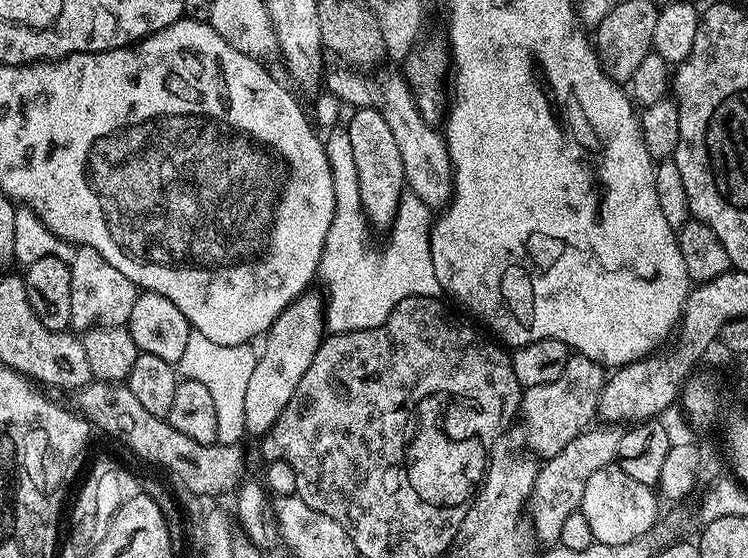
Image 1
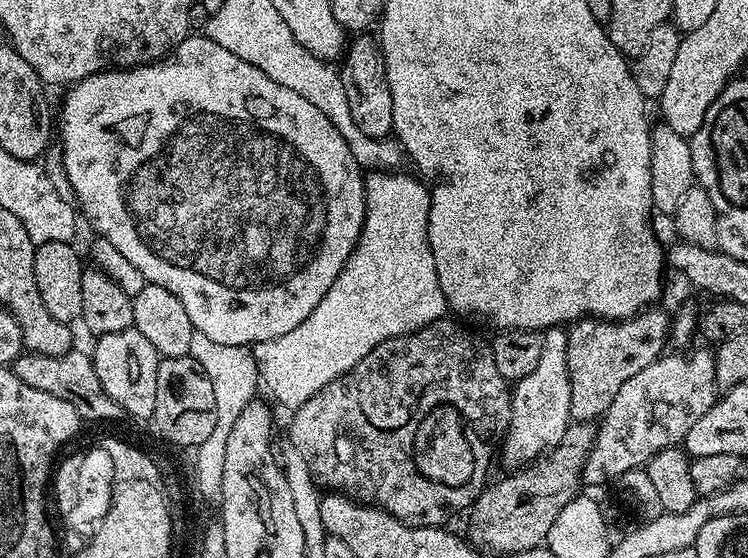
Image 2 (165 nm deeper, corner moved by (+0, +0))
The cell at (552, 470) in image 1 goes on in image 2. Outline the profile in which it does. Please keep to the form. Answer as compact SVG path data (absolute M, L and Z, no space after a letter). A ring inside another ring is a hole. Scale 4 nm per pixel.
M701 347L681 351L684 352L681 356L661 355L618 389L614 402L610 402L598 421L594 446L584 467L585 485L604 484L607 480L616 482L622 474L644 468L654 454L684 441L698 418L716 404L714 352L711 347Z

